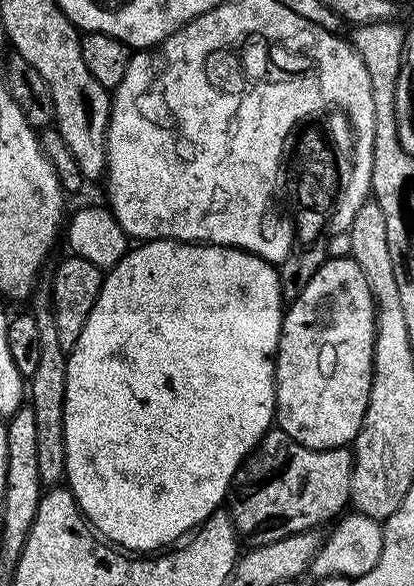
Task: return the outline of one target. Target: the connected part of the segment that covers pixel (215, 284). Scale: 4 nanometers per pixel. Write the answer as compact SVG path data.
M159 240L157 242L143 241L135 245L135 248L127 249L126 254L115 266L109 267L108 273L103 277L100 296L96 296L96 304L92 304L92 313L84 324L84 332L80 332L80 340L68 351L66 360L66 401L64 402L64 444L66 445L66 476L65 481L68 488L78 501L78 507L82 510L82 517L94 527L95 531L107 543L121 548L126 552L162 552L173 547L179 540L185 539L187 535L198 529L208 516L212 516L214 510L219 509L227 501L231 493L230 481L234 473L242 466L242 461L250 454L250 449L257 447L262 439L266 437L271 429L274 417L274 359L278 353L278 337L282 334L282 315L284 303L280 292L280 280L278 271L271 263L266 262L260 256L249 254L247 250L238 250L234 246L212 246L199 244L197 242L172 242Z

